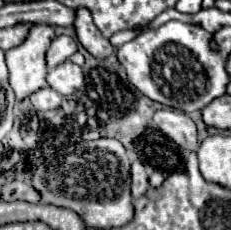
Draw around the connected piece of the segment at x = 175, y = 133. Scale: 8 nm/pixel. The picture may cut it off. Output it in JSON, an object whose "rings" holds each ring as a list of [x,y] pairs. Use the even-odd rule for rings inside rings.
{"rings":[[[171,110],[155,112],[155,122],[163,134],[167,134],[179,148],[195,152],[199,148],[197,130],[187,114],[177,114]]]}

